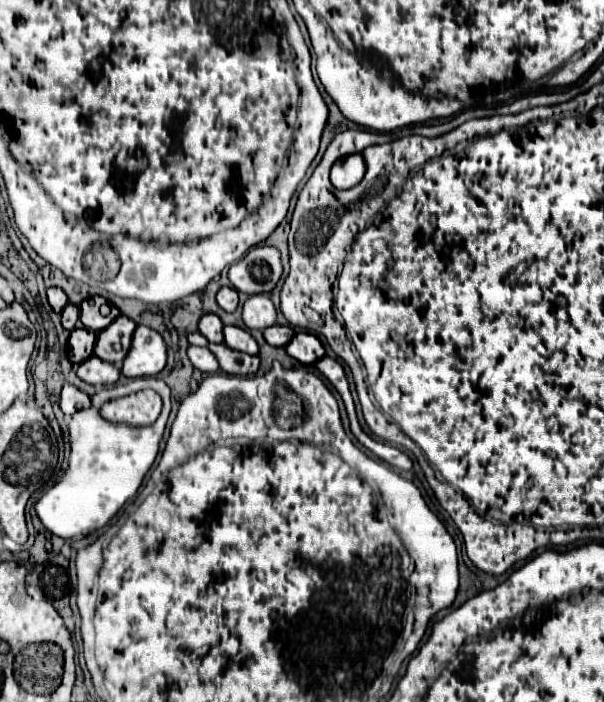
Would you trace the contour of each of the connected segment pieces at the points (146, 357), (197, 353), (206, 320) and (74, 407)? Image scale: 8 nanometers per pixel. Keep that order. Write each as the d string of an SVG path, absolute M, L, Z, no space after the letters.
M138 326L134 332L132 348L124 360L122 374L126 378L156 376L166 366L166 342L148 326Z
M190 346L188 348L188 358L192 362L194 368L198 368L204 374L216 374L220 372L218 360L214 358L214 354L208 348L200 348L200 346Z
M204 314L202 320L200 320L200 324L198 324L200 334L206 336L210 342L216 342L216 344L224 342L222 328L224 328L224 324L222 324L222 320L216 314Z
M66 382L62 388L62 396L60 396L60 408L66 416L72 416L78 410L90 408L90 396Z

